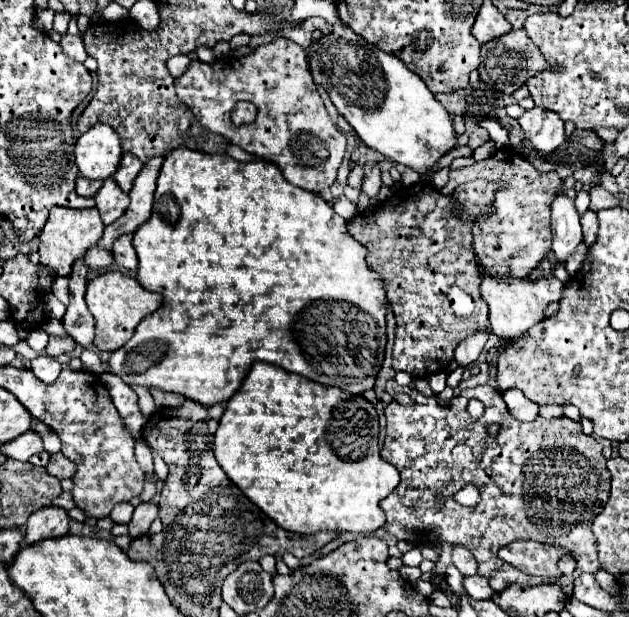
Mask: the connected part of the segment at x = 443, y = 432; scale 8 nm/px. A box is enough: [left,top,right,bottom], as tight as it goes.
[380,380,610,592]

